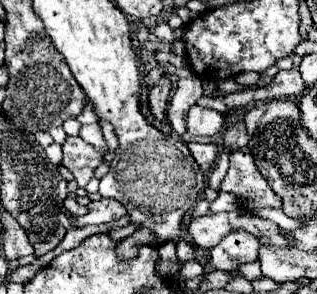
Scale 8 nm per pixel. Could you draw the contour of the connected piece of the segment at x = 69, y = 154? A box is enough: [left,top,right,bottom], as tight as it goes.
[63,136,103,188]

